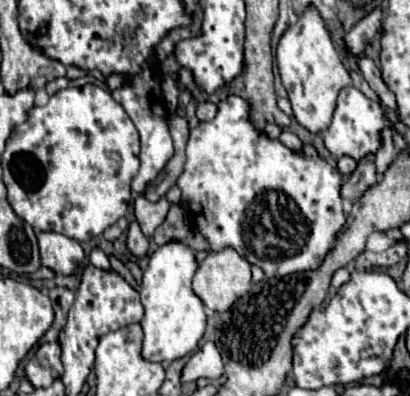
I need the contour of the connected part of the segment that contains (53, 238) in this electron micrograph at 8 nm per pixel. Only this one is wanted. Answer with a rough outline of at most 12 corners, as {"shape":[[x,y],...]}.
{"shape":[[40,233],[42,265],[74,275],[84,261],[80,243],[62,233]]}

